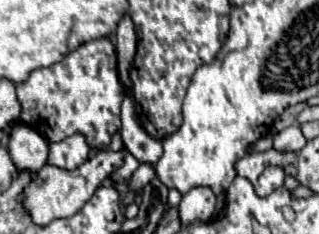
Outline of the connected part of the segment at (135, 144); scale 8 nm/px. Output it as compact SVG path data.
M126 97L122 103L122 127L120 127L124 147L140 161L140 163L156 163L162 155L162 143L152 139L134 117L134 101Z

